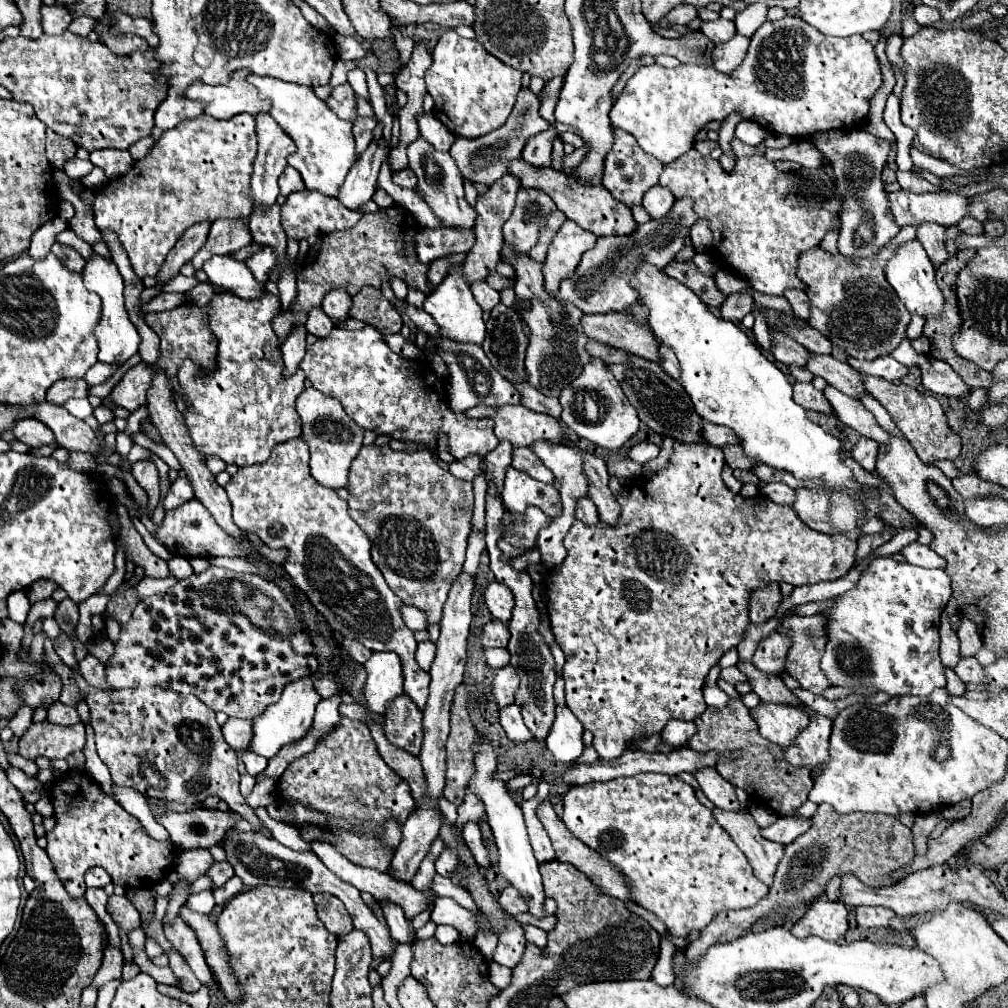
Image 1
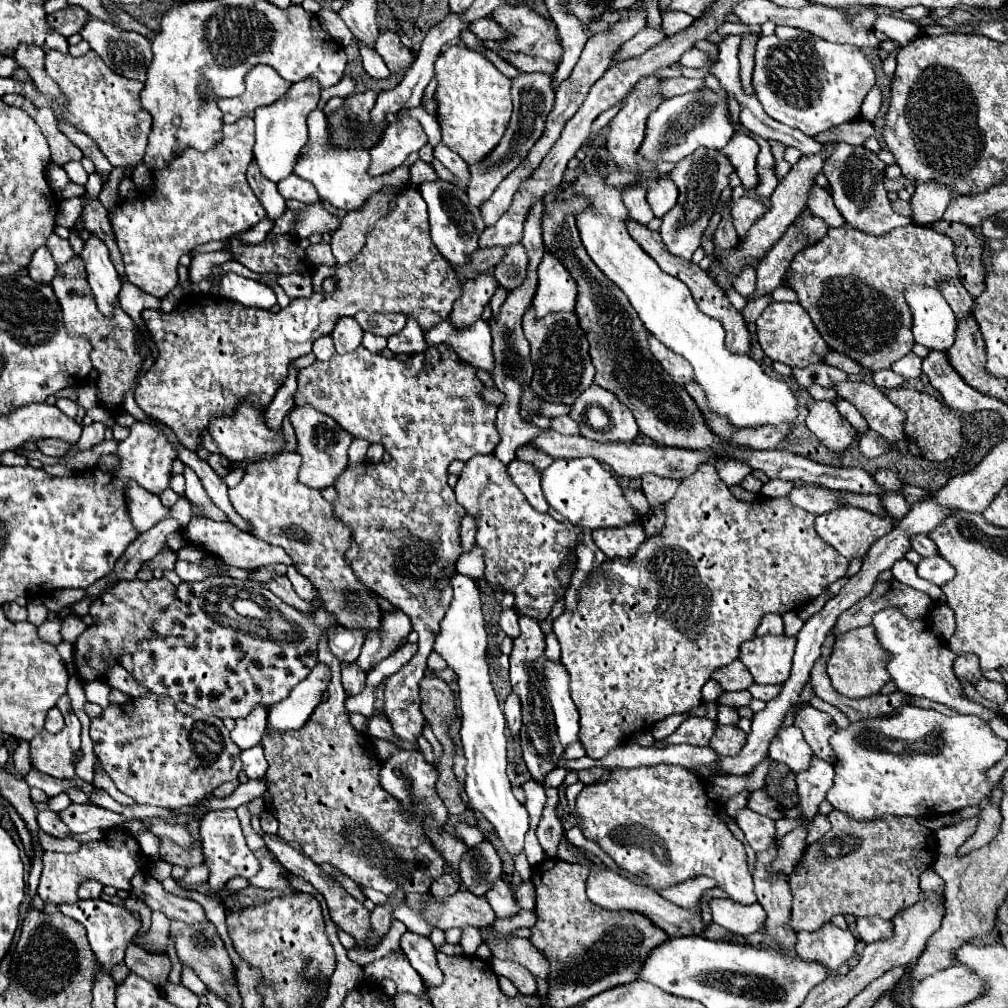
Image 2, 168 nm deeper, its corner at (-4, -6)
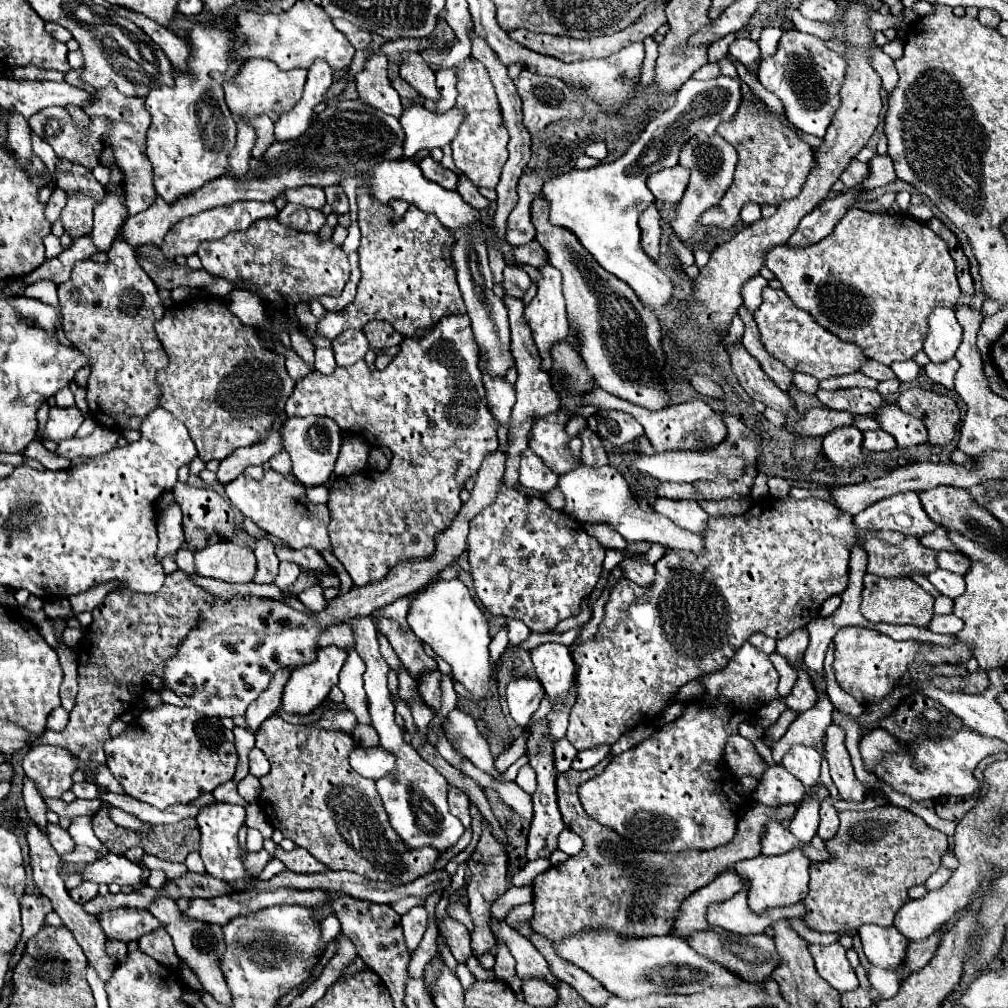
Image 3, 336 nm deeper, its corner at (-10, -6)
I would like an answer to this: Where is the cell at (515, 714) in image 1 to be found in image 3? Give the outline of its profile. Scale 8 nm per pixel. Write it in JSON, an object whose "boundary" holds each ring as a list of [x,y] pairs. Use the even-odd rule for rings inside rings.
{"boundary":[[[515,679],[507,685],[507,703],[511,717],[521,725],[527,727],[531,715],[537,711],[545,691],[537,679]]]}

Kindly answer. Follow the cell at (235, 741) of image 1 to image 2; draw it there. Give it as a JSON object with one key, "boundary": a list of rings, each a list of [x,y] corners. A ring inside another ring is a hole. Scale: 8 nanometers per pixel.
{"boundary":[[[257,705],[245,719],[235,721],[235,729],[231,731],[231,739],[241,749],[249,749],[261,743],[261,737],[267,729],[267,707]]]}

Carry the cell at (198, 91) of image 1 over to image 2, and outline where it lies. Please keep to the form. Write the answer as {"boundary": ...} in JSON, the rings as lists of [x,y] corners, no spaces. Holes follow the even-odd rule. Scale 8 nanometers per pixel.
{"boundary":[[[255,65],[245,75],[245,93],[235,99],[219,99],[223,111],[223,123],[235,123],[241,117],[253,117],[261,105],[271,105],[281,99],[291,87],[285,79],[279,79],[277,71],[267,65]]]}

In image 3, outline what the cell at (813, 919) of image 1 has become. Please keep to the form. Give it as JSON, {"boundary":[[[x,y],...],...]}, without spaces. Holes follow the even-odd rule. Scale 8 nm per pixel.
{"boundary":[[[835,941],[831,945],[809,945],[809,951],[815,959],[817,973],[839,993],[853,991],[857,983],[857,975],[847,959],[847,949]]]}

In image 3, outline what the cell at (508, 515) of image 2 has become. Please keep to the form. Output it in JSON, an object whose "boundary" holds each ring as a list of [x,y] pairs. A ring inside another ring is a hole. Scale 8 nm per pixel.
{"boundary":[[[503,481],[499,483],[495,501],[473,519],[469,531],[469,563],[477,597],[493,615],[521,619],[531,631],[553,631],[561,619],[579,615],[581,599],[593,591],[603,559],[605,549],[583,525],[569,519],[563,511],[551,509],[541,497],[505,487]]]}

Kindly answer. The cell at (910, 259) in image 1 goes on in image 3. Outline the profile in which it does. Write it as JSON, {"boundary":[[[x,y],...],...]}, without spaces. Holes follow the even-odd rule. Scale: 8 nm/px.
{"boundary":[[[935,307],[927,317],[927,323],[929,331],[925,337],[923,351],[933,363],[943,363],[951,359],[963,339],[961,325],[955,319],[955,311],[949,307]]]}

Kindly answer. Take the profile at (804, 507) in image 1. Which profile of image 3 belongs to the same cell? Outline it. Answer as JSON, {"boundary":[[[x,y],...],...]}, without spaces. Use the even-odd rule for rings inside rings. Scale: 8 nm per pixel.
{"boundary":[[[855,527],[855,531],[857,531],[855,543],[861,543],[861,547],[865,547],[865,553],[869,555],[867,573],[881,575],[881,577],[907,577],[913,571],[921,571],[923,575],[927,575],[933,569],[937,569],[935,551],[923,547],[917,537],[911,537],[911,535],[905,537],[895,531],[869,531],[869,535],[861,535],[859,527]]]}

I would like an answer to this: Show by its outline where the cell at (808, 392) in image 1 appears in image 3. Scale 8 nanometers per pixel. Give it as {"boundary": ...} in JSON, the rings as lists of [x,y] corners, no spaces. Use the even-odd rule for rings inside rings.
{"boundary":[[[841,427],[823,437],[823,453],[839,467],[855,467],[863,463],[863,433],[857,427]]]}

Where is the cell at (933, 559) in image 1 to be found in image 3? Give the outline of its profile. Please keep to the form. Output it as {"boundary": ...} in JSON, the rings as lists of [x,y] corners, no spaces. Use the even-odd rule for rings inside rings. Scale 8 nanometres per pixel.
{"boundary":[[[935,569],[935,571],[931,571],[931,573],[927,575],[927,579],[937,587],[937,591],[939,591],[941,595],[947,595],[947,597],[951,597],[951,599],[963,595],[963,591],[965,591],[965,581],[963,581],[963,577],[957,575],[957,573],[951,573],[951,571],[947,571],[947,569]]]}

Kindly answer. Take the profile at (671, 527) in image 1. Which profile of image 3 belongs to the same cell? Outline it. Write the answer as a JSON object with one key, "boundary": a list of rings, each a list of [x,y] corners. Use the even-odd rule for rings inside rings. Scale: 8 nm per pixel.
{"boundary":[[[785,497],[785,499],[771,499],[771,503],[767,503],[767,507],[759,507],[753,505],[749,513],[745,515],[721,515],[721,517],[711,517],[707,521],[707,529],[701,533],[701,537],[705,537],[705,547],[701,551],[701,555],[693,553],[693,551],[667,551],[657,563],[655,563],[655,581],[649,587],[641,587],[629,579],[619,579],[611,591],[609,591],[609,601],[605,603],[605,617],[599,625],[597,635],[591,641],[585,643],[575,643],[571,645],[573,651],[573,661],[577,665],[577,701],[571,707],[571,715],[569,715],[569,729],[567,729],[567,739],[579,749],[595,749],[601,745],[613,745],[615,741],[619,741],[619,737],[639,725],[651,723],[655,717],[661,715],[661,711],[665,707],[669,707],[675,697],[677,691],[689,683],[691,679],[703,677],[707,673],[715,673],[721,671],[729,659],[735,655],[735,651],[757,631],[763,631],[769,637],[781,639],[785,635],[789,635],[793,629],[805,627],[813,617],[819,615],[821,603],[825,599],[829,599],[831,595],[839,595],[845,591],[847,583],[849,583],[849,555],[851,555],[851,547],[855,543],[855,529],[853,529],[853,521],[851,515],[837,509],[835,505],[831,505],[829,501],[817,499],[817,497],[809,497],[809,499],[793,499],[793,497]]]}

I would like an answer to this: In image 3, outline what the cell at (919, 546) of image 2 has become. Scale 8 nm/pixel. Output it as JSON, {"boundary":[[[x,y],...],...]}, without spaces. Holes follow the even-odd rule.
{"boundary":[[[939,551],[937,563],[939,563],[939,567],[959,573],[959,575],[963,575],[969,569],[969,559],[965,559],[961,553],[951,553],[951,551]]]}

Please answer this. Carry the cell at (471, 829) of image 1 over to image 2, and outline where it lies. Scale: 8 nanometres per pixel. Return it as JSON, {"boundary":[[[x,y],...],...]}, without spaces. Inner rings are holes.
{"boundary":[[[501,879],[493,885],[493,889],[485,895],[485,899],[489,901],[489,905],[493,907],[493,911],[495,911],[495,915],[499,917],[499,919],[509,919],[509,917],[515,917],[515,915],[519,915],[519,907],[517,907],[517,903],[515,903],[515,893],[513,893],[513,889],[507,885],[507,883],[503,883]]]}

